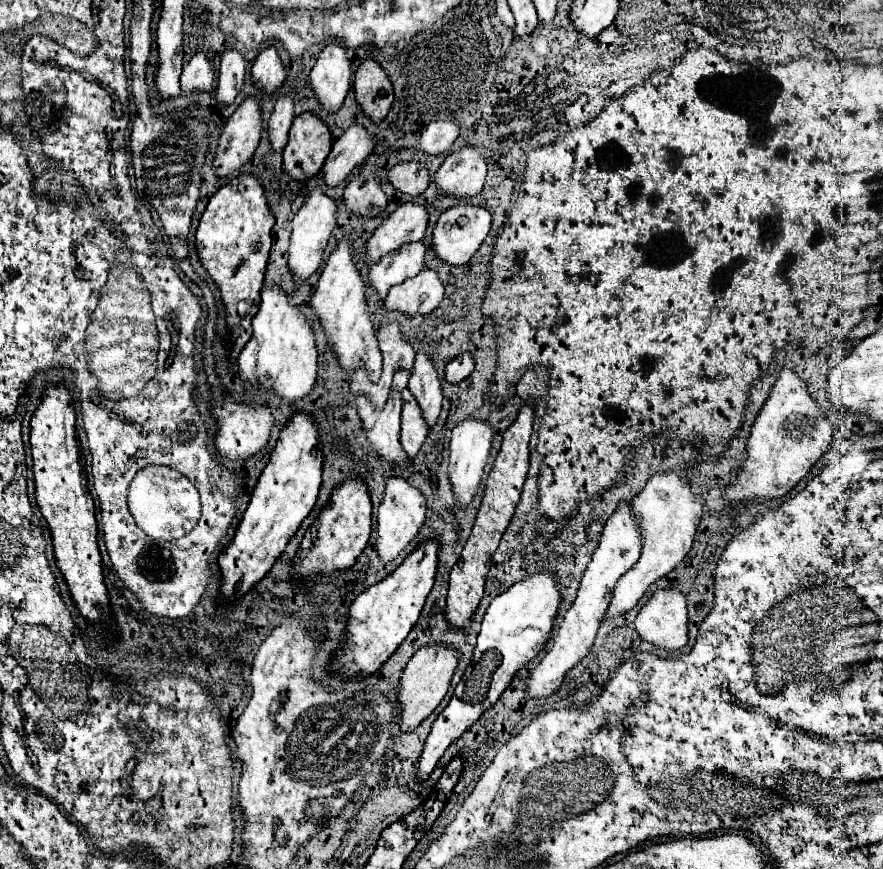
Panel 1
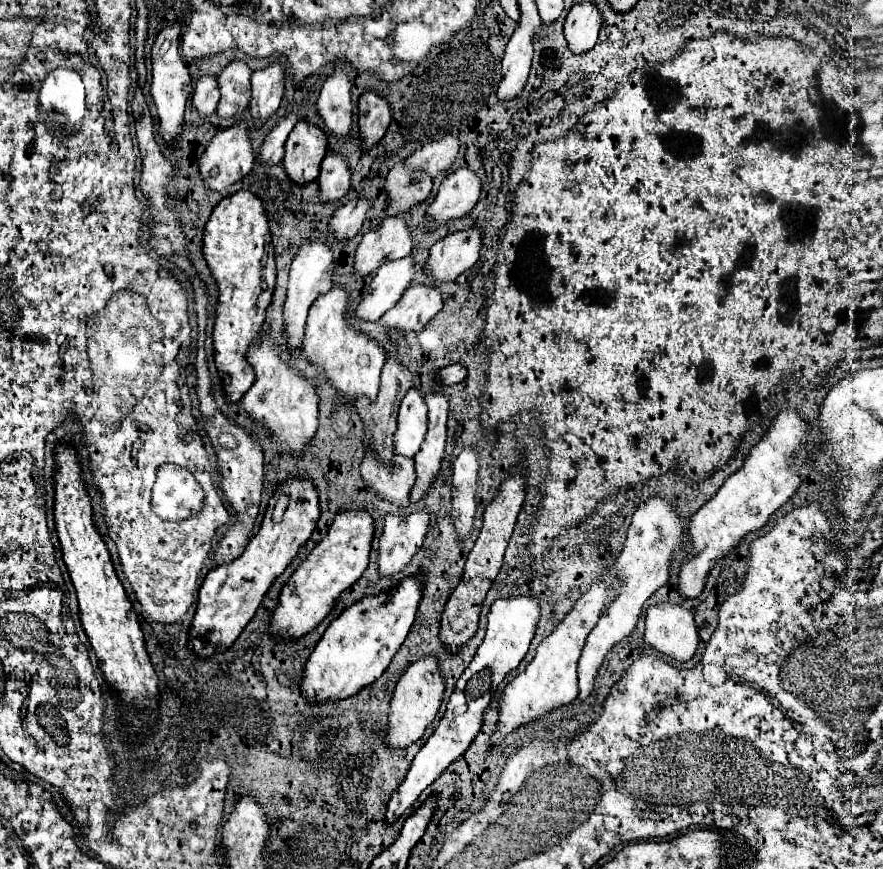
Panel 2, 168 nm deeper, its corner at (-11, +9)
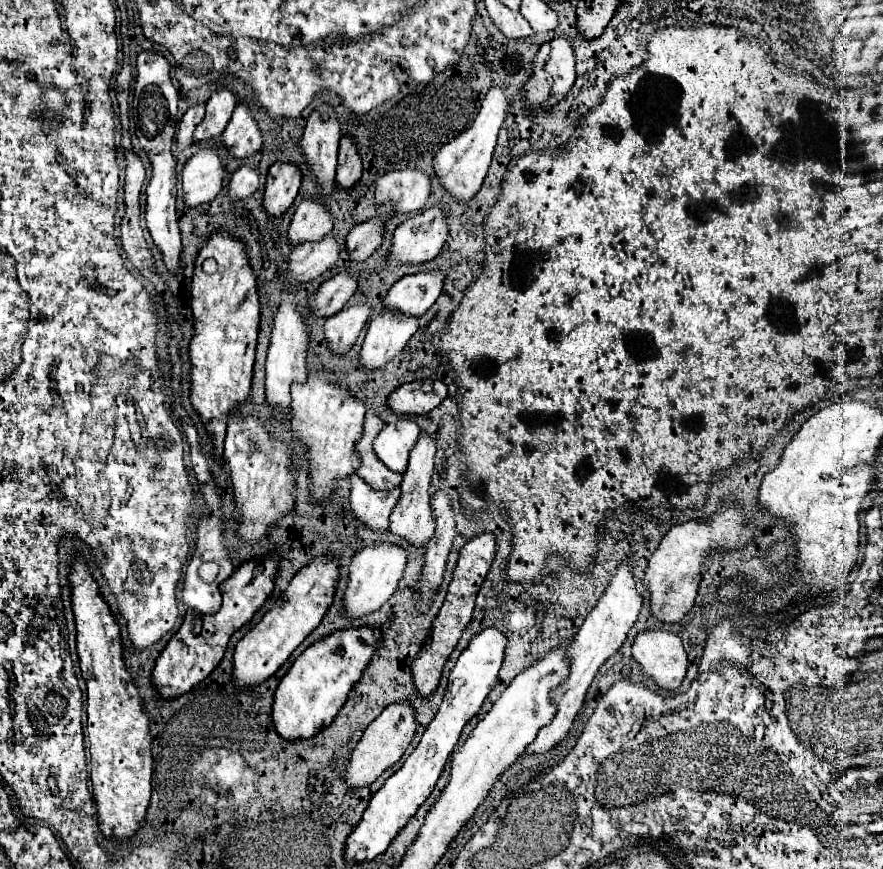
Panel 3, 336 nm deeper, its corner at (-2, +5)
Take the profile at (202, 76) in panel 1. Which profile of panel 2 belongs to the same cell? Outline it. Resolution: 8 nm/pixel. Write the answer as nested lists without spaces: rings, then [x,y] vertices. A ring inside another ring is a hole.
[[[201,75],[195,83],[193,105],[201,115],[213,115],[219,103],[219,83],[215,75]]]

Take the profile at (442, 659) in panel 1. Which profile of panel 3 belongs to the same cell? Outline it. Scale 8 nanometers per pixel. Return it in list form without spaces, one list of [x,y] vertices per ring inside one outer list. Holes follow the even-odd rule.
[[[396,703],[396,705],[388,705],[364,731],[362,739],[358,741],[358,745],[354,747],[350,761],[346,765],[344,771],[344,781],[348,785],[348,789],[356,791],[362,787],[372,785],[388,767],[392,767],[402,753],[406,751],[408,743],[414,737],[414,729],[416,729],[416,719],[414,719],[414,709],[408,703]]]

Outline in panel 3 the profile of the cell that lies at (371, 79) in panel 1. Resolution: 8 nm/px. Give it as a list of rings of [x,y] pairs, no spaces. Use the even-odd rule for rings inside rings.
[[[350,137],[340,139],[338,149],[338,171],[336,171],[336,187],[340,191],[352,191],[362,175],[362,159],[358,155],[358,147]]]

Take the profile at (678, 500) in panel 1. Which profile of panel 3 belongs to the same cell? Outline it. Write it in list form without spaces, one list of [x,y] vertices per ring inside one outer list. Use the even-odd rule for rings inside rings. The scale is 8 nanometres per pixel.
[[[630,563],[620,565],[614,579],[606,587],[602,599],[588,613],[588,617],[584,619],[584,625],[574,635],[574,645],[570,645],[570,677],[566,677],[566,681],[558,689],[554,689],[554,693],[550,693],[550,701],[554,701],[554,705],[558,705],[558,713],[554,715],[550,725],[540,729],[534,743],[530,743],[526,747],[526,755],[540,755],[540,753],[550,751],[568,733],[568,729],[570,729],[576,713],[580,711],[584,697],[586,697],[586,691],[588,691],[594,675],[598,673],[600,665],[622,647],[622,643],[628,637],[628,631],[632,629],[632,625],[636,623],[636,619],[640,615],[642,595],[636,591],[634,585],[636,585],[636,581],[634,581],[634,571],[632,571]]]

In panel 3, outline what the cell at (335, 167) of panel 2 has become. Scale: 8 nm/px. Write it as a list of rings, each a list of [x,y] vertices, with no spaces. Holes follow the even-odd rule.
[[[306,199],[298,205],[288,227],[290,245],[302,241],[320,241],[322,235],[332,231],[332,217],[320,199]]]

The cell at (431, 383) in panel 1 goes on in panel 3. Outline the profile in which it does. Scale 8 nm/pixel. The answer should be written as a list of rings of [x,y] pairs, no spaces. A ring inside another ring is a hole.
[[[420,435],[416,447],[410,453],[410,461],[408,461],[408,469],[404,473],[404,481],[400,485],[402,495],[390,515],[390,531],[402,539],[406,539],[410,545],[424,549],[426,543],[430,541],[430,537],[434,535],[434,519],[432,519],[432,509],[430,509],[430,479],[432,479],[432,471],[434,471],[434,439],[428,435]]]

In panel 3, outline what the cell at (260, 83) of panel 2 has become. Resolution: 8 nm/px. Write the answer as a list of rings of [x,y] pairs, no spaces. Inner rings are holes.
[[[240,103],[234,109],[234,115],[226,127],[226,131],[220,137],[222,145],[238,159],[254,155],[262,147],[262,133],[256,125],[256,121],[250,115],[248,105]]]

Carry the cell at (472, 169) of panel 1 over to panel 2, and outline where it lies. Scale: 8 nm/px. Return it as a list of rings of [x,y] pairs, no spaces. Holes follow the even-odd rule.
[[[469,167],[453,169],[441,183],[435,201],[427,207],[427,215],[433,219],[425,223],[427,229],[443,221],[467,215],[481,195],[481,177]]]

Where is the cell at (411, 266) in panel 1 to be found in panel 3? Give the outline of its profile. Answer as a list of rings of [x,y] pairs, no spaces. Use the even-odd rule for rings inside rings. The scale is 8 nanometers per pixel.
[[[358,301],[356,305],[350,305],[326,319],[324,339],[328,343],[330,353],[336,353],[336,355],[348,353],[354,347],[360,331],[364,329],[368,315],[370,315],[370,305]]]

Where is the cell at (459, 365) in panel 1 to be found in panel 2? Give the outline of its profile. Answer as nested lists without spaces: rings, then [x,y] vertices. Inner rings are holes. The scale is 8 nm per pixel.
[[[451,363],[451,365],[447,365],[447,367],[443,367],[443,369],[439,371],[439,379],[441,379],[441,383],[445,383],[445,385],[461,383],[465,377],[467,377],[467,369],[465,369],[461,363]]]

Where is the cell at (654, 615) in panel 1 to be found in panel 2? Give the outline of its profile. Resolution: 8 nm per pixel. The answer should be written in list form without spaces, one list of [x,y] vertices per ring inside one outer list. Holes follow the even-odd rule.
[[[679,603],[649,607],[645,615],[645,641],[677,661],[691,659],[699,643],[693,611]]]

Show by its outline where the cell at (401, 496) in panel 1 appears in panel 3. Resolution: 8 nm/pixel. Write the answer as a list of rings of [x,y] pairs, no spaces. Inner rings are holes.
[[[382,543],[382,545],[372,545],[372,547],[358,551],[352,557],[352,563],[348,567],[350,569],[348,587],[346,587],[344,597],[342,597],[344,615],[348,619],[358,619],[358,617],[364,617],[368,613],[378,611],[396,591],[398,581],[402,579],[404,567],[406,567],[406,551],[400,549],[398,545]]]

